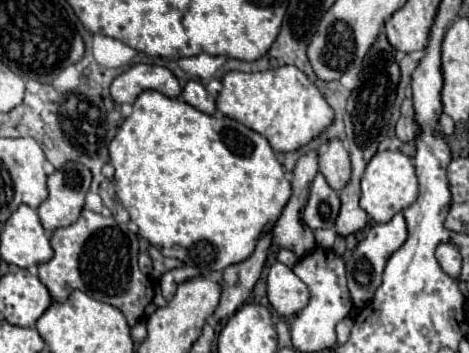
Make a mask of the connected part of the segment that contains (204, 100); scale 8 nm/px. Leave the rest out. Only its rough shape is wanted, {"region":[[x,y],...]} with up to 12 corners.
{"region":[[198,80],[182,90],[184,102],[210,116],[216,114],[216,98]]}

